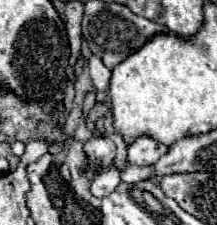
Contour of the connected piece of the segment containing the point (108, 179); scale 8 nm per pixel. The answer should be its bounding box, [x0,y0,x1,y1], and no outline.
[91,164,117,198]

